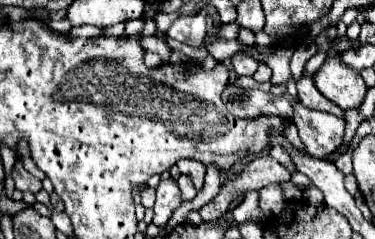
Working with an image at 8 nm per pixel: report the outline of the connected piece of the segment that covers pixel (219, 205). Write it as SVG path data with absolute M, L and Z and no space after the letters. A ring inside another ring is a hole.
M270 155L256 157L250 165L246 165L246 169L240 175L228 175L228 179L224 179L224 185L220 193L216 195L216 199L204 205L200 209L200 215L204 221L218 219L220 215L228 211L228 203L232 201L236 193L246 193L250 189L262 189L274 183L286 183L290 179L292 179L292 171L288 171L274 157Z

